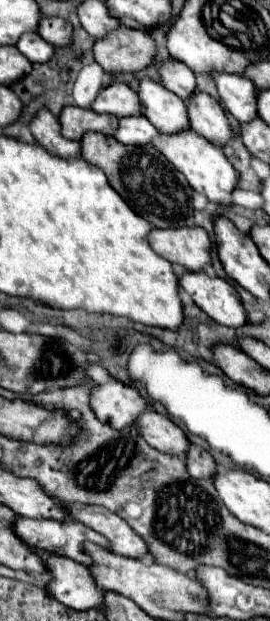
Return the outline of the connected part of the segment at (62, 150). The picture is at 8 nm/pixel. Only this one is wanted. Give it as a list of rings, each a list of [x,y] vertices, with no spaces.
[[[40,109],[36,119],[30,123],[30,131],[36,137],[36,141],[48,149],[48,153],[66,159],[80,157],[80,149],[82,149],[80,143],[62,137],[60,123],[48,109]]]

